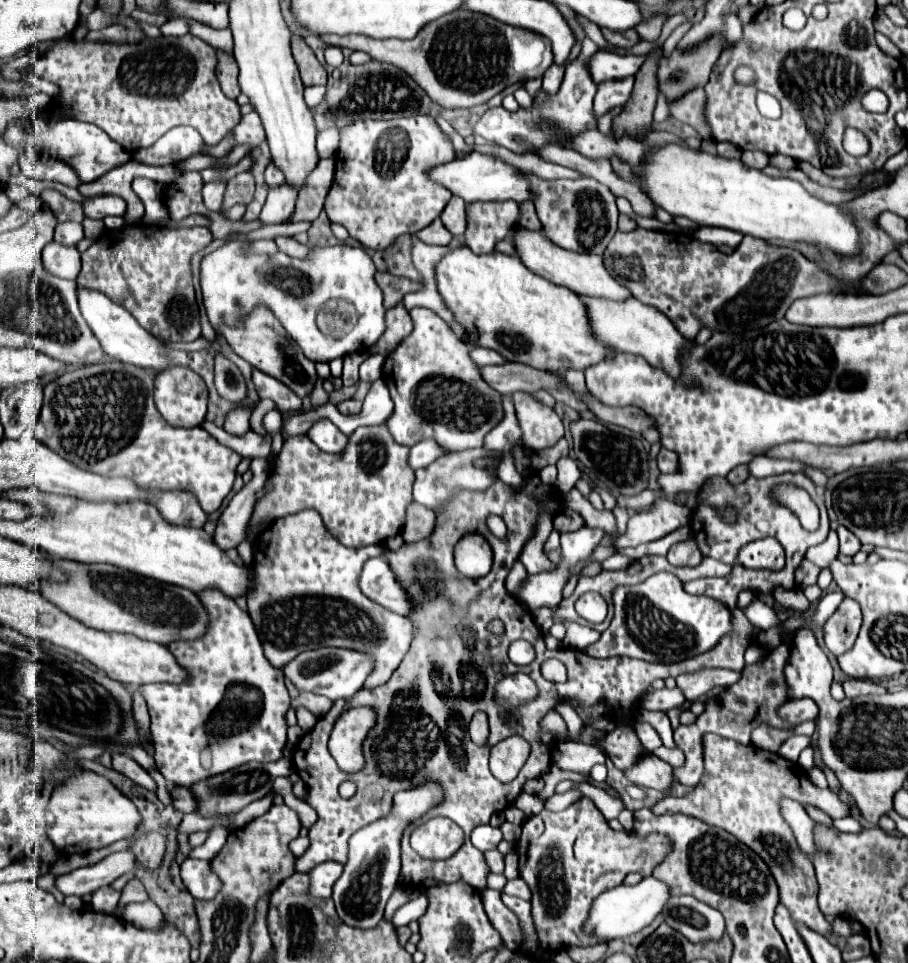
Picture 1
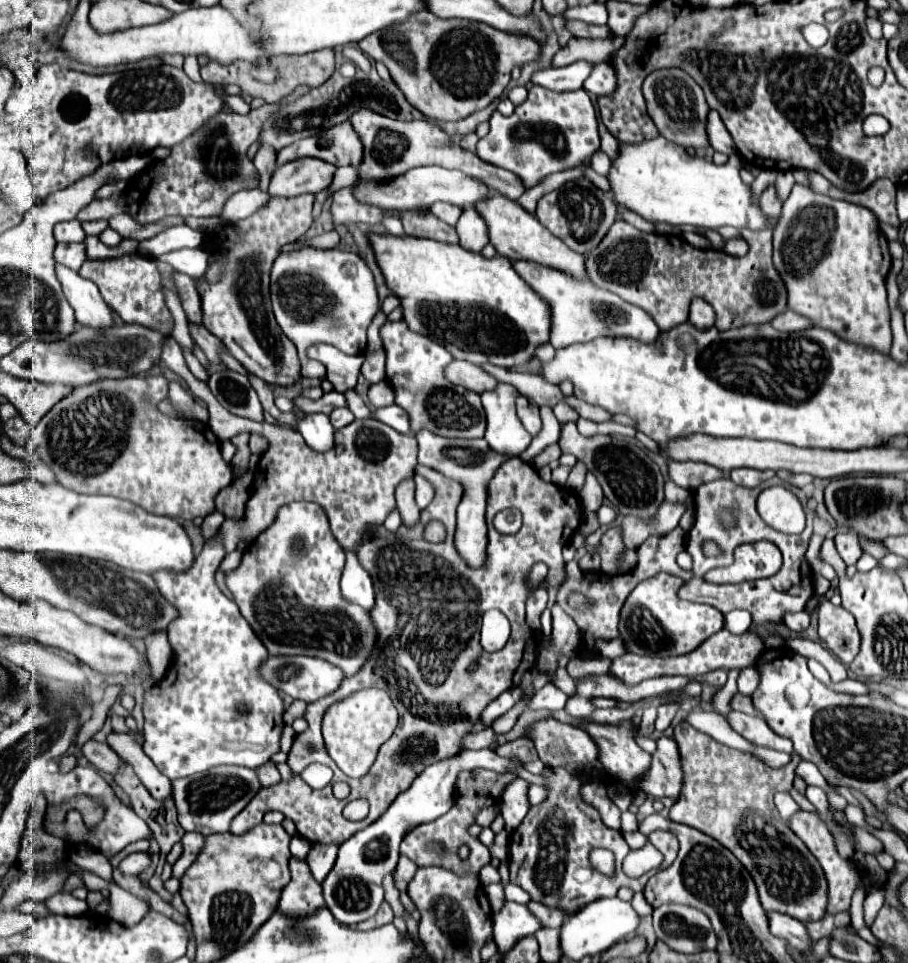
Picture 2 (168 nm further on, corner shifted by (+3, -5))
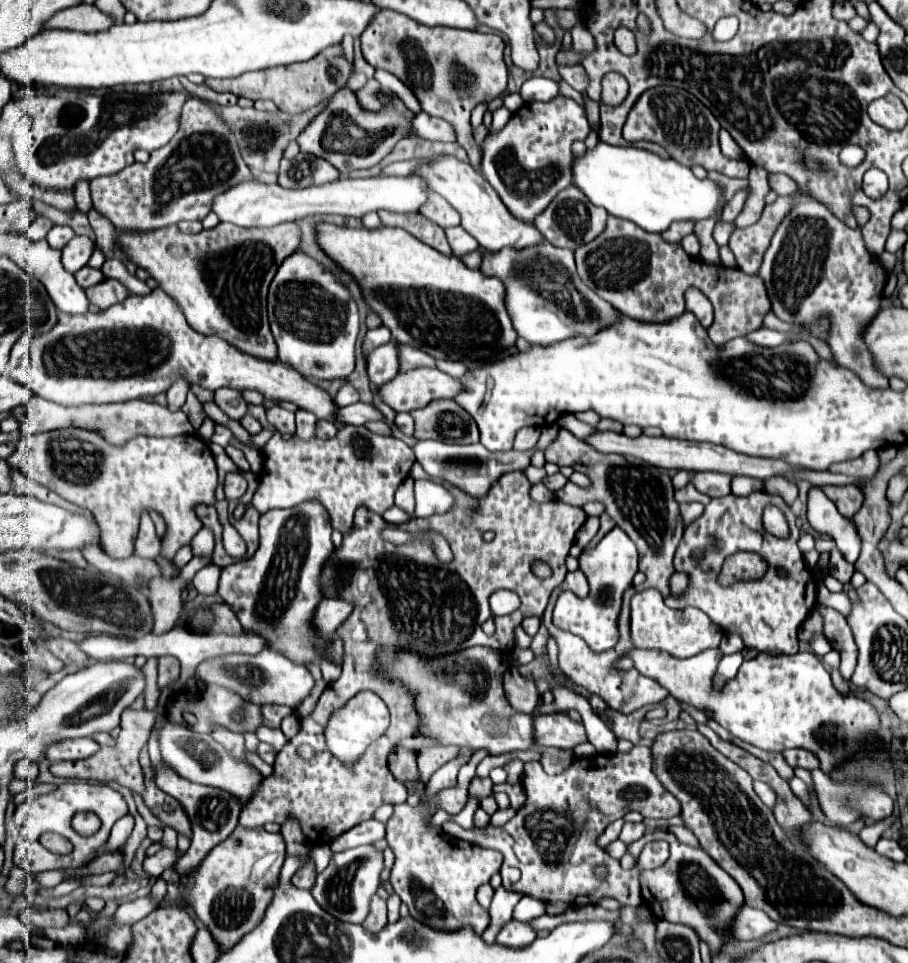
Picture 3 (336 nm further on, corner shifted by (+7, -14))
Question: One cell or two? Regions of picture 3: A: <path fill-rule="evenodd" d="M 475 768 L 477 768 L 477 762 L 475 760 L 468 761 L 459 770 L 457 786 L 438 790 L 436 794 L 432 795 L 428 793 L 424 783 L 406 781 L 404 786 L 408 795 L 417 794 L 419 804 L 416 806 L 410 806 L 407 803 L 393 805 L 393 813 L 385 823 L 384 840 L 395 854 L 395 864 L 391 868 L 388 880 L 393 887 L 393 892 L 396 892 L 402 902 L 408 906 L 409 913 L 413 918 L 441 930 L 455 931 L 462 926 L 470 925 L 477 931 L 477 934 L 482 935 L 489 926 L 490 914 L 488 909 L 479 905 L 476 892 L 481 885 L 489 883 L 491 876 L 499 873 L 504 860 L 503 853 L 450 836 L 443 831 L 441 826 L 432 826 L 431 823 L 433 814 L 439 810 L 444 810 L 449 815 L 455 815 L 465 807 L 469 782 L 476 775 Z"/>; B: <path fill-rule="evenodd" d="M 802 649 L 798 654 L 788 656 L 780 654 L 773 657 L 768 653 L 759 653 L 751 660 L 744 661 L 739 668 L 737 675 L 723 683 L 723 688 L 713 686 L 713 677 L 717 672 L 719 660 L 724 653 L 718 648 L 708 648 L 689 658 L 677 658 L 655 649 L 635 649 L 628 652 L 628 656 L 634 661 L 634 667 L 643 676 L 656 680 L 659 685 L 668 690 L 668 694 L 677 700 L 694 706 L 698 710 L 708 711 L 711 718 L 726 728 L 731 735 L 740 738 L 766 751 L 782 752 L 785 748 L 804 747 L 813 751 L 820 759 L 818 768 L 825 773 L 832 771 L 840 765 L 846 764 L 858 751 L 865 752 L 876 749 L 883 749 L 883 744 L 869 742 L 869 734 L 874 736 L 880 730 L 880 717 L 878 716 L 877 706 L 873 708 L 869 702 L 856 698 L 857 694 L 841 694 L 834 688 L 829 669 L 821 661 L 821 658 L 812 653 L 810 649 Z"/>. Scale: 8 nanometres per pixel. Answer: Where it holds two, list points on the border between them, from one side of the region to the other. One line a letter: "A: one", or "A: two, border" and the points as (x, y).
A: one
B: one

